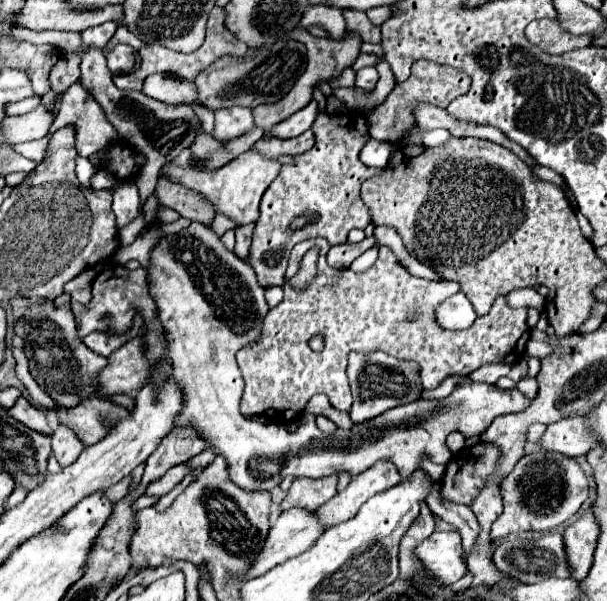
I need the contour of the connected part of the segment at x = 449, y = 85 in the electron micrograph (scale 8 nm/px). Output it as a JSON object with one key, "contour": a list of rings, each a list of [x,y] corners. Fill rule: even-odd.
{"contour":[[[418,59],[418,61],[412,63],[412,75],[408,77],[408,81],[397,84],[380,107],[376,107],[374,111],[364,113],[366,119],[368,119],[368,125],[370,125],[370,135],[378,141],[396,143],[416,125],[416,117],[412,113],[412,107],[416,103],[420,103],[419,100],[424,102],[426,100],[430,104],[436,105],[436,107],[446,108],[446,105],[452,99],[468,93],[468,89],[470,89],[470,77],[464,71]]]}

